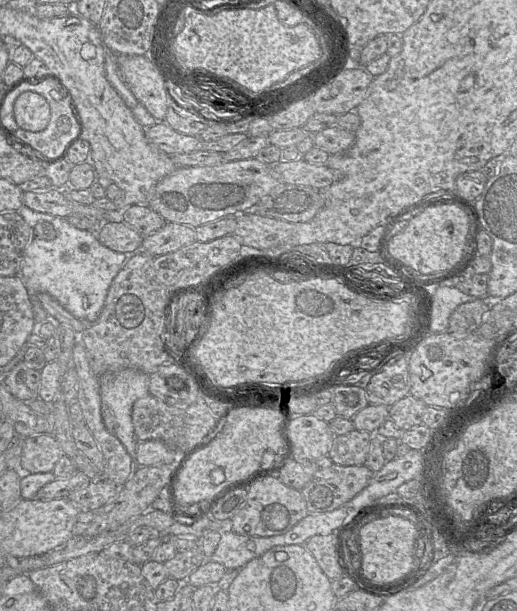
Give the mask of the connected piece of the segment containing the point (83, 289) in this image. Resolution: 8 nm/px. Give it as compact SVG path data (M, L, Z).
M25 205L16 212L32 228L32 240L25 248L19 276L32 301L34 321L45 323L49 317L56 328L60 325L55 318L47 314L37 299L39 293L48 293L77 319L87 324L95 322L104 306L112 281L131 254L124 254L107 248L99 242L95 231L78 229L72 226L66 218L37 212Z

